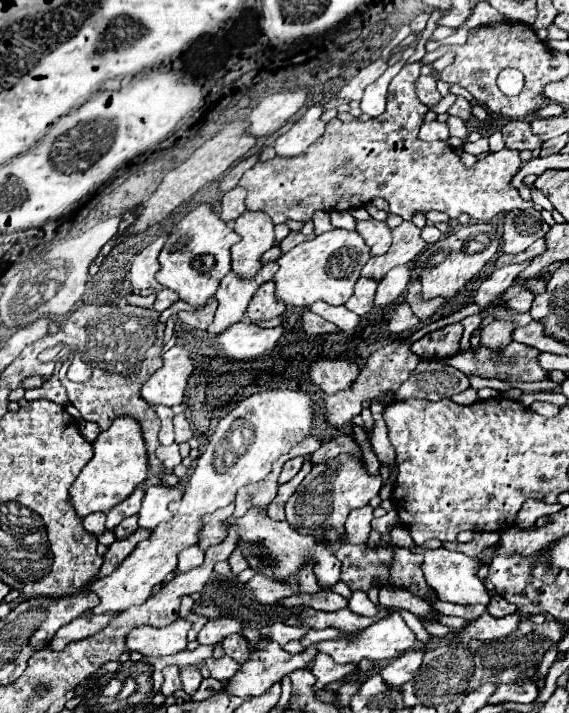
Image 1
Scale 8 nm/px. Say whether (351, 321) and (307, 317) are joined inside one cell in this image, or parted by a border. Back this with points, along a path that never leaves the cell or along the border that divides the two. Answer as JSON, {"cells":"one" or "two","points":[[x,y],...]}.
{"cells":"two","points":[[309,309],[324,320],[329,320],[332,324],[336,324],[341,331]]}

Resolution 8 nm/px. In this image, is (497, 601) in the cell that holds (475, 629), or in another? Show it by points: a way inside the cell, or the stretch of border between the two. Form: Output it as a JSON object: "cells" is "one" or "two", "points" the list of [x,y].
{"cells":"two","points":[[487,611],[490,614],[493,614],[495,617],[504,617],[508,614],[517,613]]}

